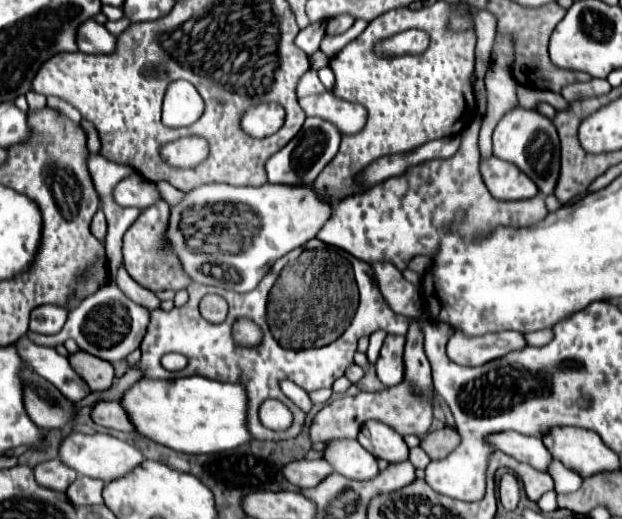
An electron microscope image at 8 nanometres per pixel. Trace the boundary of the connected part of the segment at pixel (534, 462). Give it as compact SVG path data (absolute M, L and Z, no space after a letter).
M509 430L503 434L495 434L495 438L491 438L491 444L495 446L495 450L513 454L513 458L517 458L519 462L527 462L541 472L549 472L549 466L553 462L551 452L545 448L541 438L523 436Z

